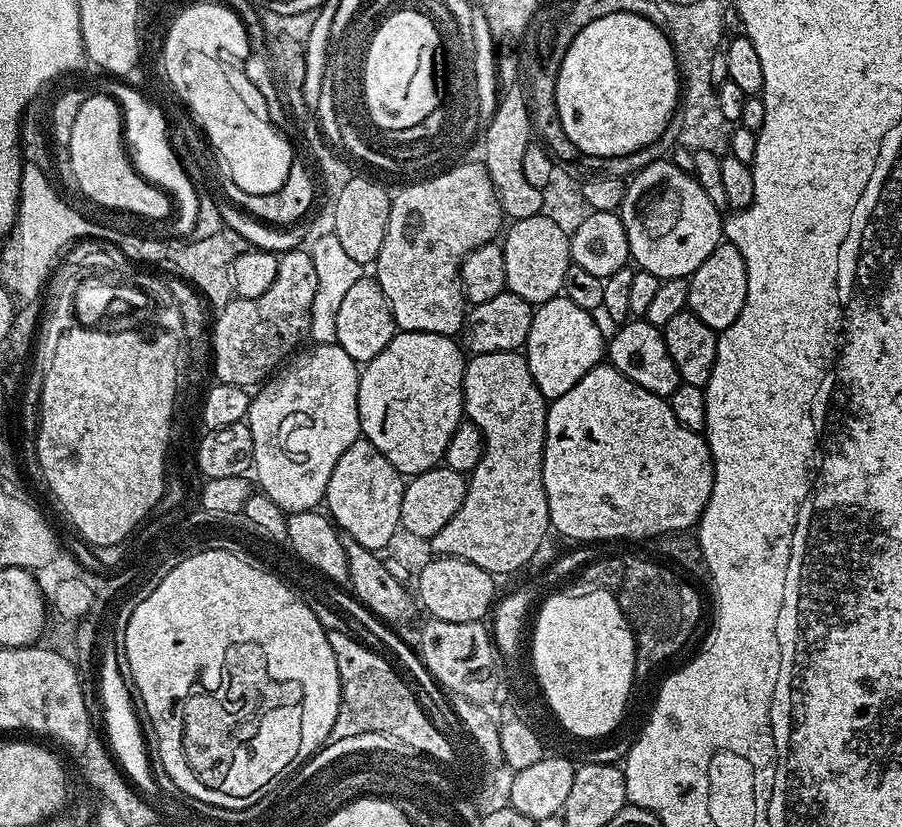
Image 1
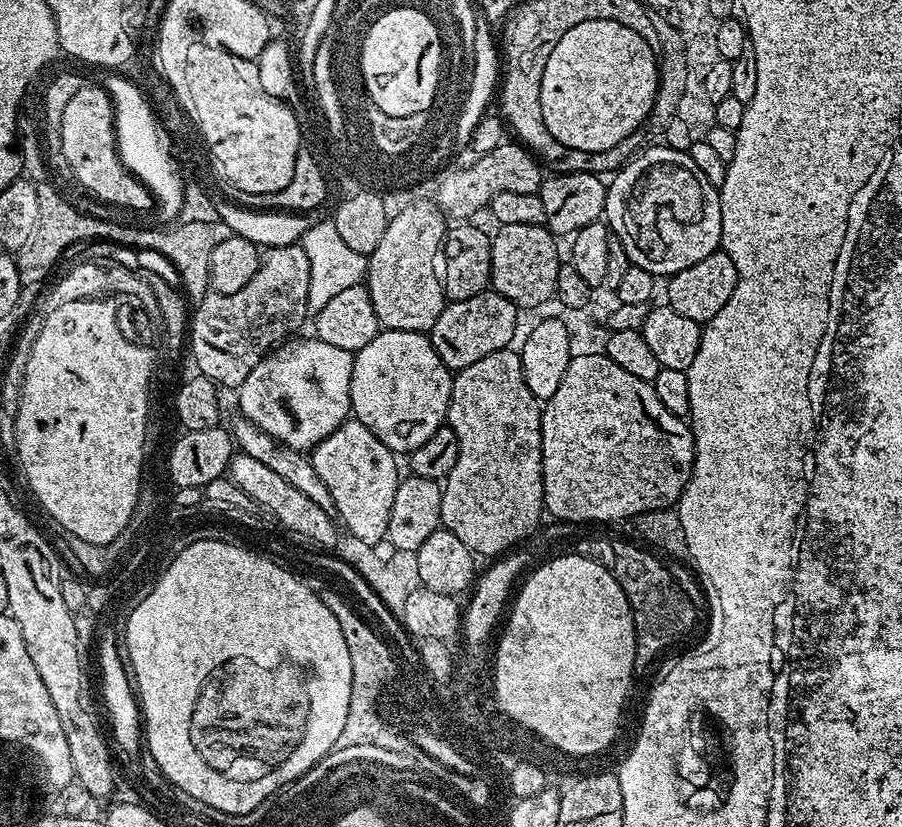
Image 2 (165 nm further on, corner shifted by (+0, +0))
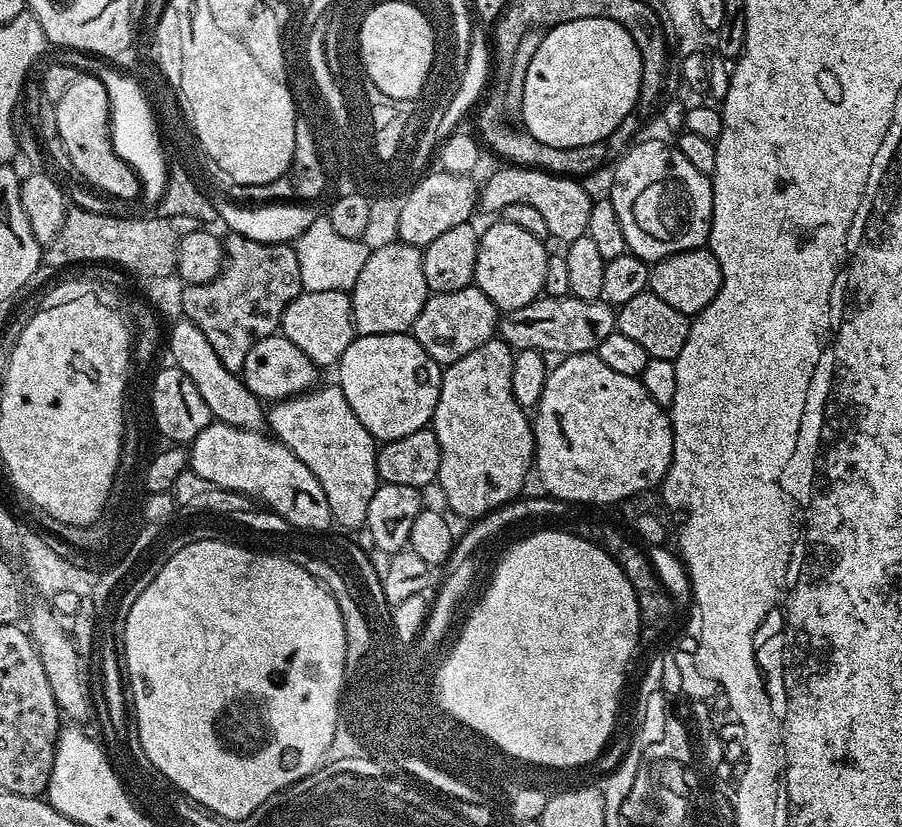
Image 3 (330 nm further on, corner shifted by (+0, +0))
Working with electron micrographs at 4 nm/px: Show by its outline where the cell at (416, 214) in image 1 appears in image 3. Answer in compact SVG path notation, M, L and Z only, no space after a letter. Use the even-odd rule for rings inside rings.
M395 242L369 251L366 266L358 274L358 282L350 289L352 321L361 336L407 333L422 314L422 306L429 298L426 274L422 274L423 251L415 244Z

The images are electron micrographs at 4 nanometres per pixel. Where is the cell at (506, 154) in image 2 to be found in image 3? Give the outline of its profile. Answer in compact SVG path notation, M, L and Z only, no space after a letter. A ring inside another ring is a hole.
M443 170L429 171L413 186L411 192L403 197L399 205L400 217L397 224L397 237L403 243L423 246L434 242L438 234L459 224L467 224L473 219L472 211L478 208L478 184L471 175L450 174Z

